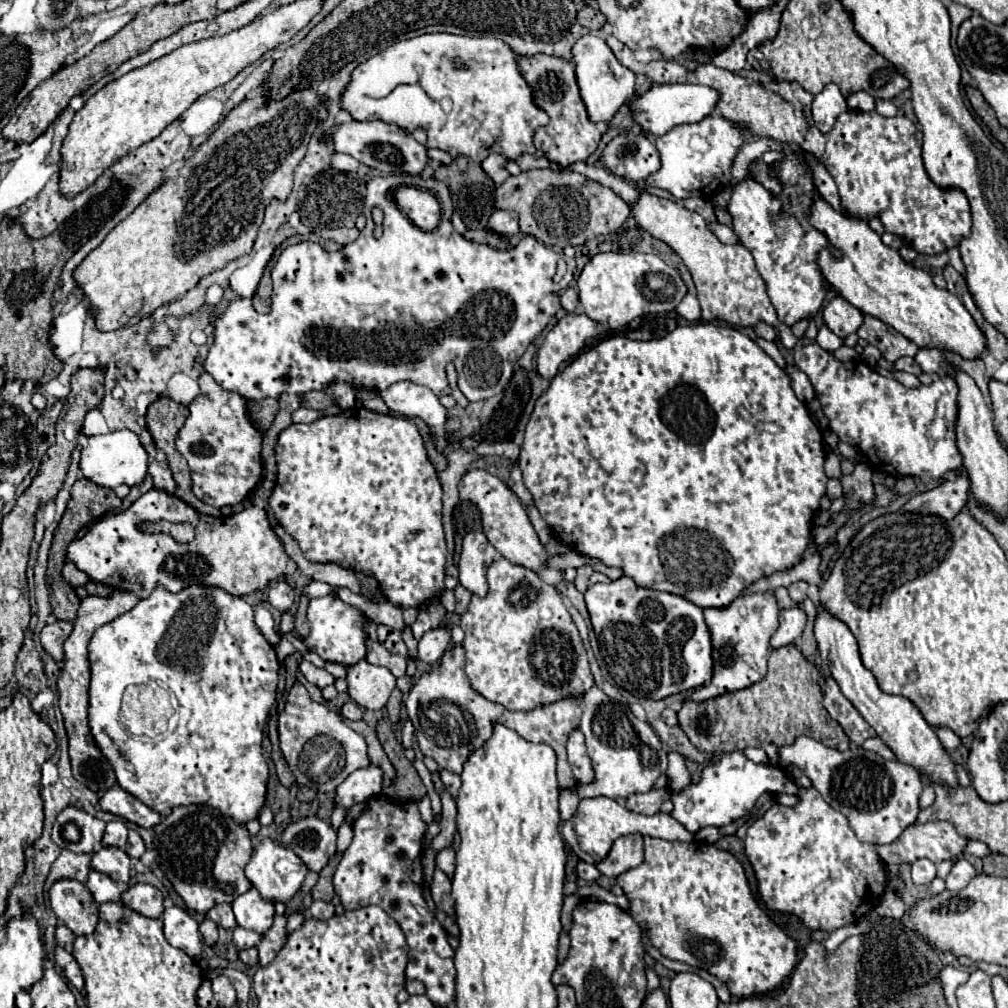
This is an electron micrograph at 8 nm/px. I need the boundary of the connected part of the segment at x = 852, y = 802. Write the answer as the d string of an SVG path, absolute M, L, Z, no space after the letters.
M807 736L797 738L791 746L781 746L779 762L781 766L795 764L801 768L823 800L849 818L849 824L861 842L891 844L907 826L917 820L923 782L919 774L907 764L885 760L879 754L867 752L863 748L839 752Z

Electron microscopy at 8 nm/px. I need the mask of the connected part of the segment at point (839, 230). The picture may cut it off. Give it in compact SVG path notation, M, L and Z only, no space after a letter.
M819 198L811 206L809 222L817 230L825 232L831 244L843 252L841 260L835 260L829 250L819 252L819 266L827 282L863 314L875 316L905 338L913 340L921 348L915 354L915 362L921 366L921 370L947 370L949 366L941 350L955 352L965 360L981 358L981 354L987 350L987 338L963 302L959 302L959 298L951 292L937 288L929 272L915 268L913 264L905 262L897 250L885 246L881 242L881 236L871 230L865 220L847 218L835 212L823 198Z

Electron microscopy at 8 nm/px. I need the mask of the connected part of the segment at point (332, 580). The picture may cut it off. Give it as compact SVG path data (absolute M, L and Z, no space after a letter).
M271 514L269 520L273 522L271 526L273 526L275 534L283 540L287 554L297 562L299 570L301 570L305 576L309 576L309 578L313 578L313 580L327 582L327 584L333 586L333 588L341 588L341 586L345 586L345 588L349 588L351 592L361 594L361 584L359 584L359 580L355 578L355 572L353 572L353 570L343 568L343 566L333 564L333 562L325 562L325 564L321 564L321 562L309 562L309 560L305 560L303 552L299 550L299 544L295 542L295 538L291 538L291 536L279 526L275 514Z

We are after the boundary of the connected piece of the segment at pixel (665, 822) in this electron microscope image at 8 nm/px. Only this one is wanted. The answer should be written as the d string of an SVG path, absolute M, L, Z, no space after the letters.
M585 798L579 802L579 808L575 812L575 816L571 820L567 820L561 828L563 840L571 846L571 850L589 864L599 864L611 850L611 844L615 842L615 838L623 836L623 834L639 833L643 836L651 836L655 838L663 838L663 840L681 840L681 842L691 842L695 836L691 832L687 832L675 818L671 818L669 814L653 814L652 816L643 816L643 814L635 814L629 812L625 806L619 806L615 800L611 798Z

